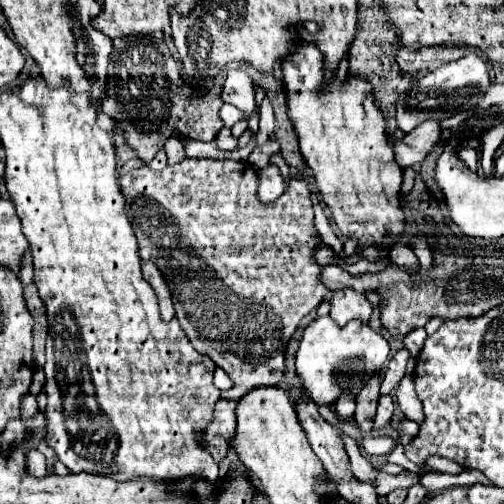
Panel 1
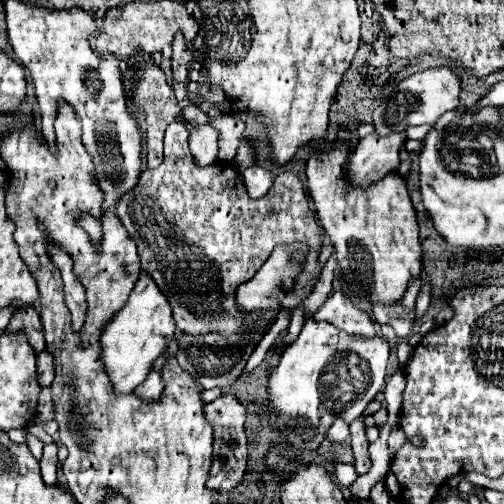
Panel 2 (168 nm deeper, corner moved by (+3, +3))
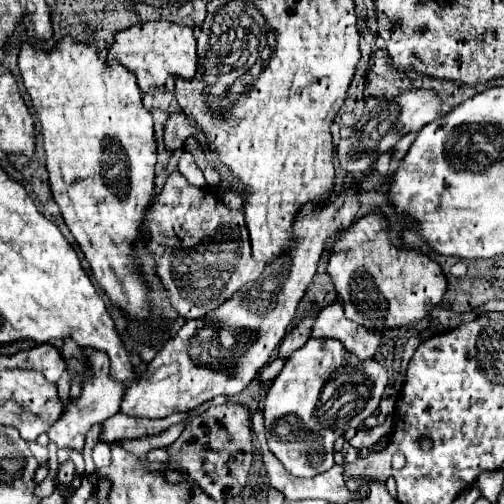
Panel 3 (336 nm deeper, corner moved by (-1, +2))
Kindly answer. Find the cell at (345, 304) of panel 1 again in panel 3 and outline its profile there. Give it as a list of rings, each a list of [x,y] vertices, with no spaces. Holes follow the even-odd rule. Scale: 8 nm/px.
[[[340,301],[330,303],[320,311],[310,335],[322,339],[338,339],[344,349],[350,349],[350,353],[354,353],[362,361],[374,359],[382,345],[380,333],[368,333],[366,329],[360,329],[360,325],[356,325],[354,321],[346,319]]]

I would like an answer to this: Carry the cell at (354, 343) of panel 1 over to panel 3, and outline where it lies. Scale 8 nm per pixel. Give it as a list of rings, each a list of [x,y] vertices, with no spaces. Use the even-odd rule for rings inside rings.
[[[310,339],[310,341],[306,341],[304,347],[300,347],[298,351],[294,351],[290,355],[290,361],[284,363],[284,369],[280,371],[280,375],[272,381],[272,385],[268,389],[268,395],[266,395],[266,401],[264,401],[264,427],[266,427],[266,433],[268,433],[268,437],[266,437],[268,439],[268,449],[276,455],[276,459],[280,459],[280,463],[284,465],[284,469],[290,475],[294,475],[294,477],[314,477],[318,473],[328,471],[334,465],[334,459],[332,459],[332,455],[334,455],[334,451],[332,451],[334,441],[344,435],[344,431],[346,431],[348,425],[356,423],[356,427],[358,427],[370,413],[374,413],[378,409],[378,403],[380,403],[386,387],[388,387],[388,373],[386,373],[386,369],[376,359],[372,359],[372,361],[360,361],[358,357],[352,357],[352,353],[348,353],[344,349],[344,345],[340,341],[336,341],[336,339]]]

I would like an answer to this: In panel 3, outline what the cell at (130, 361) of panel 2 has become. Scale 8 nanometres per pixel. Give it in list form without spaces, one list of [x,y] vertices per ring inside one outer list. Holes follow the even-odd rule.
[[[92,353],[88,357],[88,363],[90,363],[90,369],[92,369],[92,379],[84,381],[82,383],[82,389],[72,395],[64,407],[64,413],[54,421],[54,425],[50,427],[48,431],[48,437],[52,443],[56,443],[58,449],[74,449],[74,451],[82,451],[84,447],[84,437],[88,433],[88,429],[96,423],[102,423],[110,417],[114,417],[120,409],[120,399],[124,395],[124,383],[120,381],[114,381],[110,377],[110,361],[108,357],[104,357],[106,353]]]

